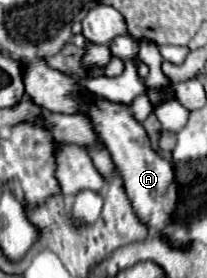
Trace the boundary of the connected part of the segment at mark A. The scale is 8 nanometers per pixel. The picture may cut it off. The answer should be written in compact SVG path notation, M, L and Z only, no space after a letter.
M21 61L21 71L23 71L23 83L25 83L25 93L43 109L47 111L57 111L57 113L81 113L89 117L97 137L103 141L107 151L113 157L113 163L121 171L125 179L125 191L133 203L133 209L137 211L139 219L149 223L155 229L163 229L175 211L177 203L177 189L175 189L175 175L173 175L173 165L165 159L161 159L149 145L147 133L141 127L141 123L133 117L133 111L129 105L113 103L107 99L91 97L91 93L79 85L73 77L51 69L45 61Z

